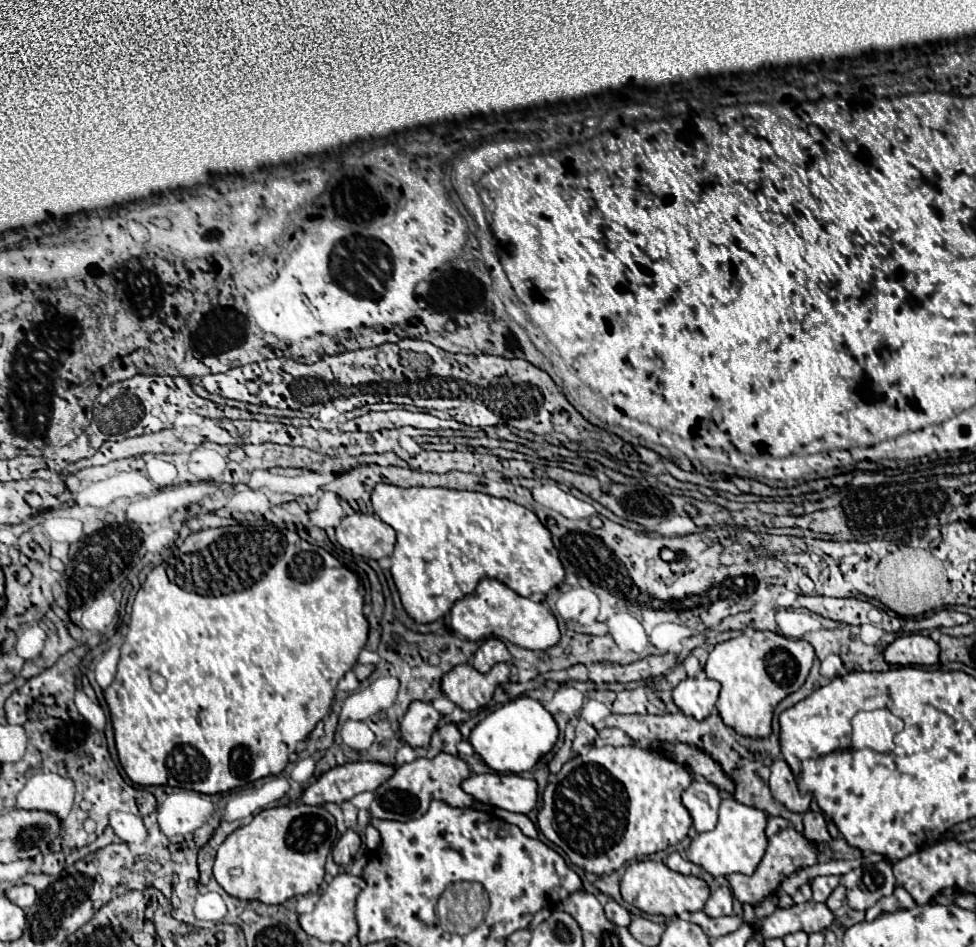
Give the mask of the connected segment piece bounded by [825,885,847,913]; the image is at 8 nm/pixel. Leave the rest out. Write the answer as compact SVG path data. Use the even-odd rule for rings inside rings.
M839 885L833 893L831 893L831 897L827 899L827 903L825 903L833 913L837 913L843 905L847 905L847 897L845 897L845 887L843 885Z

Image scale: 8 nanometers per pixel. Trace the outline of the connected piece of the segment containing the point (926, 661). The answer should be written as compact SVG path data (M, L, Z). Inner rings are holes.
M925 635L897 637L885 649L889 665L933 665L939 661L939 645Z

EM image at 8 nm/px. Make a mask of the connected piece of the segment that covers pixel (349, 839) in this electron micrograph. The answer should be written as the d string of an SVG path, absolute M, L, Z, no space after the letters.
M347 829L341 835L341 839L337 841L337 845L333 847L333 859L335 859L335 863L341 865L341 867L349 865L353 861L355 853L359 851L359 847L361 847L361 837L357 835L357 831Z

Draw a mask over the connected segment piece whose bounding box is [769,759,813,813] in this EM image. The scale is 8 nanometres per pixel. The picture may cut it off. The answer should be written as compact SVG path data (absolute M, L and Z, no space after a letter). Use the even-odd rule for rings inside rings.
M777 759L771 765L771 779L769 779L769 787L771 787L771 795L783 803L789 811L795 813L805 813L813 801L813 795L801 795L795 783L795 777L789 769L789 765L783 759Z

